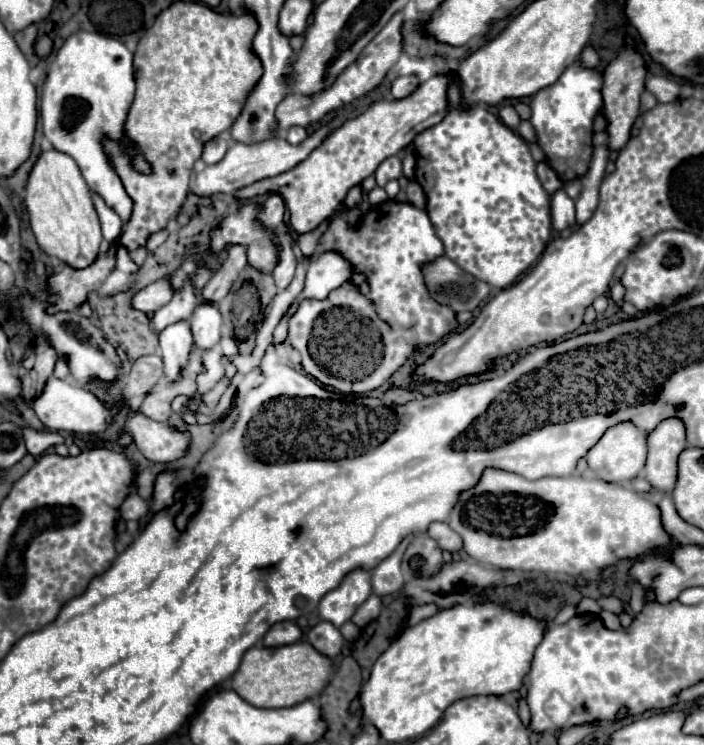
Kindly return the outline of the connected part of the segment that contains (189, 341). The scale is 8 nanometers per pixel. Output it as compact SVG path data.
M185 321L169 325L159 333L161 357L165 361L165 379L169 383L183 377L183 371L189 365L189 353L193 347L193 335Z

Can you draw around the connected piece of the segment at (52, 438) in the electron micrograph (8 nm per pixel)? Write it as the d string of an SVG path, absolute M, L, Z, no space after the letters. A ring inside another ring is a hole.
M23 427L23 437L25 437L29 453L35 457L39 457L47 447L53 447L53 445L59 445L65 441L59 433L53 433L53 431L39 433L39 431L33 431L29 427Z

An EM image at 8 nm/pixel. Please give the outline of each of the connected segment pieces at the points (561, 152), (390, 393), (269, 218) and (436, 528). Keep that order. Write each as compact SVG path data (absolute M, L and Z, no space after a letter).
M577 59L565 75L561 75L553 85L541 89L531 99L531 123L537 131L537 141L547 153L547 163L555 169L561 181L579 179L587 173L593 153L593 119L603 109L601 97L603 75L597 69L587 69Z
M389 387L383 395L387 401L393 401L393 403L407 403L413 399L413 393L409 389L401 389L401 387Z
M273 193L265 203L263 203L263 211L259 213L259 219L267 225L267 227L279 227L283 223L287 205L283 201L283 197L279 197L279 193Z
M431 523L427 535L431 539L435 539L443 551L455 553L455 551L463 549L463 539L447 523Z

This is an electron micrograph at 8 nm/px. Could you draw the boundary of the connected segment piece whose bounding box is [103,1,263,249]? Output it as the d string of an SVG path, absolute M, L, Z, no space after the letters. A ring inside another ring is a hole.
M177 1L169 5L165 11L161 11L155 23L139 39L139 47L135 53L137 93L129 109L125 129L127 129L127 137L143 151L145 159L151 163L153 173L151 175L137 173L131 167L123 145L109 139L103 141L107 155L113 159L113 165L127 193L135 203L133 215L129 223L125 223L125 231L119 239L119 243L125 245L127 249L137 249L139 245L145 245L151 233L167 227L167 223L179 213L189 193L193 165L201 157L203 145L215 135L227 131L235 123L235 117L239 117L239 109L243 109L243 97L251 93L255 81L259 81L259 77L263 75L259 57L251 53L251 41L255 37L255 29L257 29L255 17L251 17L251 13L247 11L241 15L221 15L203 3Z

